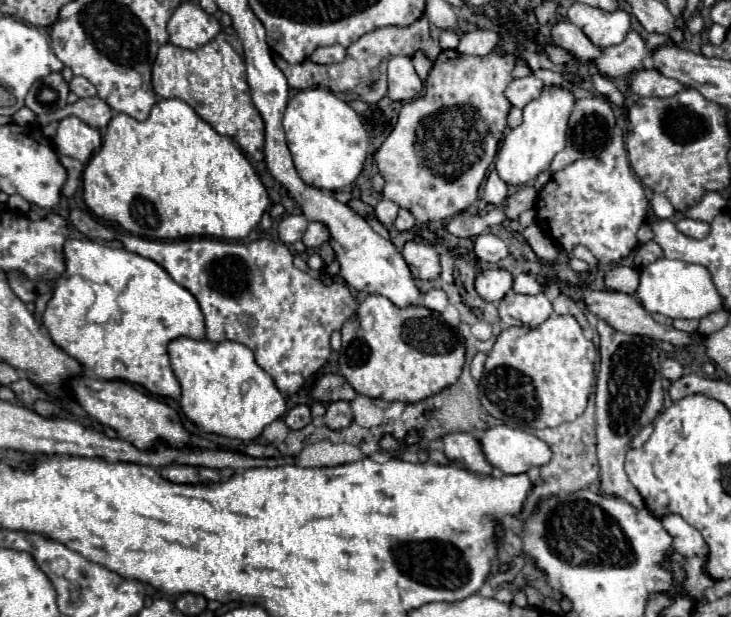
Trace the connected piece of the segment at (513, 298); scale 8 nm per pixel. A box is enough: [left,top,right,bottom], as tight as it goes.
[498,290,554,328]

